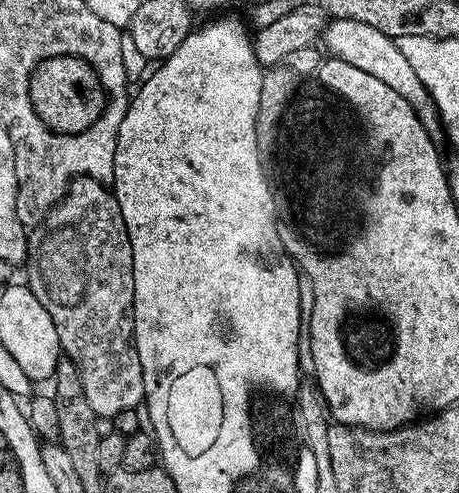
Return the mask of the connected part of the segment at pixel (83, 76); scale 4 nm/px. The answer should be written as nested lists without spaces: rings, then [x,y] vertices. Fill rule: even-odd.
[[[77,56],[46,58],[31,73],[29,96],[37,116],[51,130],[59,134],[80,134],[101,116],[105,105],[105,91],[99,74],[85,60]]]

